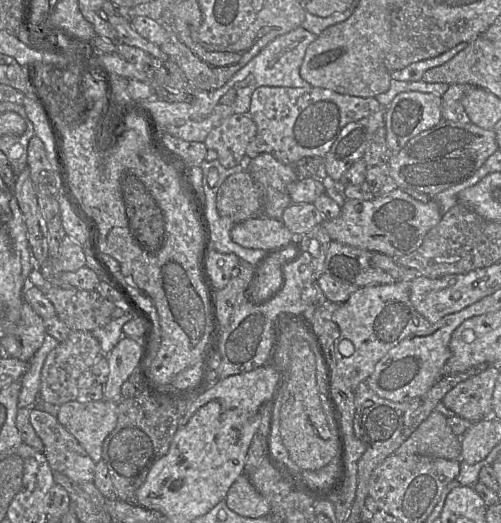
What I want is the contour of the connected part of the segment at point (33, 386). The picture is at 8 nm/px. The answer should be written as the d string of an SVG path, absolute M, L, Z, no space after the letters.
M46 334L42 346L29 361L28 371L21 378L21 390L18 398L19 408L29 408L31 411L36 407L41 387L41 371L45 359L58 345L59 342L54 337Z

